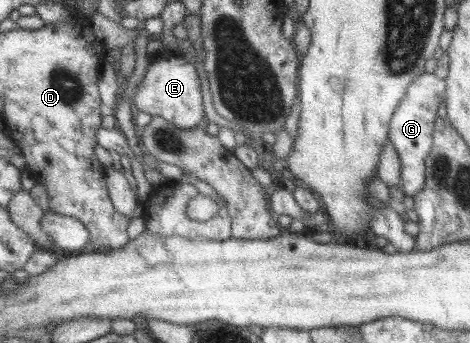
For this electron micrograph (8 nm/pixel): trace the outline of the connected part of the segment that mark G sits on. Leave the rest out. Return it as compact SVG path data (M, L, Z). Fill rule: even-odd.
M421 72L419 76L413 78L407 86L403 98L395 108L391 116L388 127L388 141L393 144L395 153L400 161L400 178L399 188L405 196L412 196L423 189L425 181L425 157L432 148L432 133L434 130L435 120L437 119L437 109L441 101L446 101L444 79L437 79L432 73Z

